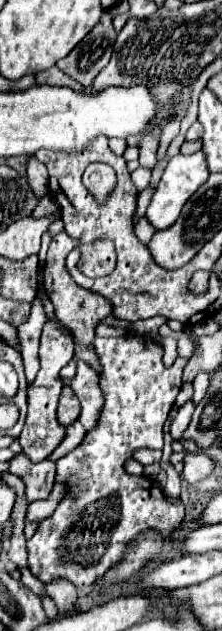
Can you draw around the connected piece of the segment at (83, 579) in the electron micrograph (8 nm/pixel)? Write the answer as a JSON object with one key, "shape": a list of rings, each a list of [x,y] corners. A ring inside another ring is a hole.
{"shape":[[[95,338],[93,348],[95,348],[95,354],[97,354],[97,358],[99,358],[99,362],[101,362],[99,386],[101,386],[101,390],[103,390],[103,408],[101,408],[101,414],[99,414],[97,426],[85,434],[83,442],[81,442],[77,448],[73,448],[67,456],[63,456],[63,458],[59,458],[59,460],[57,460],[57,476],[55,476],[55,482],[65,486],[63,500],[59,502],[59,506],[55,508],[55,512],[53,512],[49,518],[45,518],[45,520],[37,526],[35,536],[33,536],[31,540],[27,540],[27,550],[29,550],[29,570],[31,570],[31,572],[33,572],[33,576],[35,576],[35,578],[39,578],[43,584],[45,584],[45,582],[49,582],[49,580],[53,580],[53,578],[67,578],[67,580],[71,580],[77,588],[85,588],[85,586],[93,584],[93,582],[95,582],[95,580],[97,580],[97,578],[99,578],[99,576],[101,576],[109,566],[113,566],[113,564],[117,564],[117,562],[119,562],[119,558],[121,558],[121,554],[123,554],[125,546],[127,546],[127,544],[129,544],[129,542],[131,542],[131,540],[133,540],[141,530],[145,530],[145,528],[157,528],[159,532],[169,532],[169,530],[177,528],[177,526],[179,526],[179,522],[183,520],[183,506],[173,506],[173,504],[169,504],[165,498],[151,498],[153,482],[151,482],[151,480],[147,480],[145,476],[133,476],[133,474],[127,474],[127,472],[125,472],[125,468],[123,468],[123,464],[125,464],[125,460],[129,460],[129,458],[133,456],[133,452],[135,452],[135,450],[139,450],[139,448],[163,448],[163,424],[165,424],[167,414],[169,414],[169,410],[171,410],[171,406],[173,406],[173,402],[175,402],[175,398],[177,398],[177,394],[179,394],[181,386],[183,386],[181,376],[183,376],[183,368],[185,368],[185,364],[187,364],[187,360],[185,360],[185,358],[177,358],[177,360],[173,362],[173,366],[169,366],[169,368],[167,368],[167,366],[163,364],[163,348],[161,348],[161,344],[157,344],[155,340]]]}

